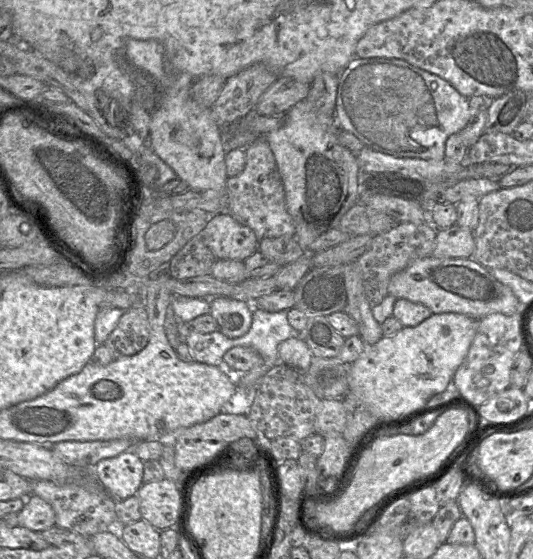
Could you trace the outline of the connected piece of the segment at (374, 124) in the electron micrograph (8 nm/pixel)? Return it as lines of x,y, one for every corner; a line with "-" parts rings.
355,57
340,72
335,117
341,129
354,134
366,147
375,151
395,157
440,161
445,159
445,144
448,137
452,134
459,133
465,128
471,118
471,111
468,98
459,93
448,81
436,74
420,69
402,59

